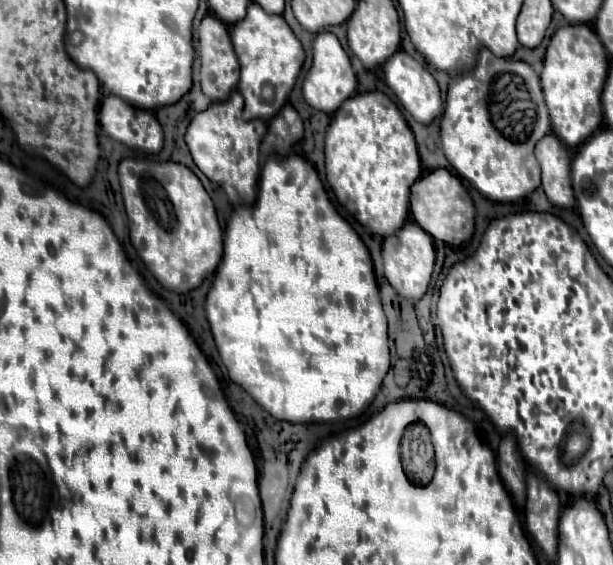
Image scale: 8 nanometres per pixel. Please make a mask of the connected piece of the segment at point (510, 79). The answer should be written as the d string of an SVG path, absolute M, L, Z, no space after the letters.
M478 52L478 68L452 76L440 120L442 152L452 168L488 200L514 202L540 186L534 158L536 142L550 132L550 118L542 96L540 76L522 60L498 60L492 52Z

